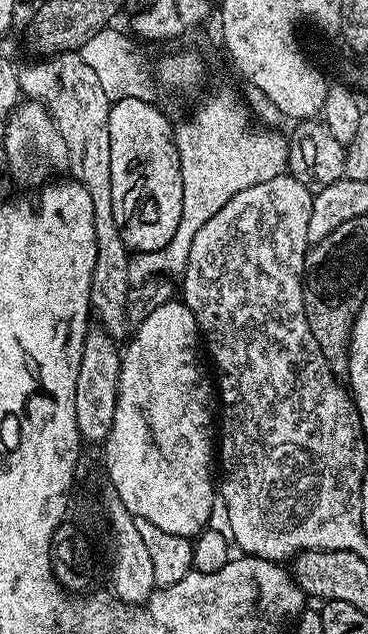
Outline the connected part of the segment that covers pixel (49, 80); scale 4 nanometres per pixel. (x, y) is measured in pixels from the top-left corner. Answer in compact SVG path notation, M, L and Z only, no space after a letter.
M79 53L54 54L41 57L32 67L19 67L18 84L25 99L39 102L48 111L56 131L66 140L70 174L90 192L94 203L94 232L96 233L96 259L94 276L90 284L91 313L101 327L113 336L119 336L126 327L124 305L129 282L127 264L130 251L125 246L114 224L114 208L110 196L110 136L108 135L109 101L98 76L80 59Z

